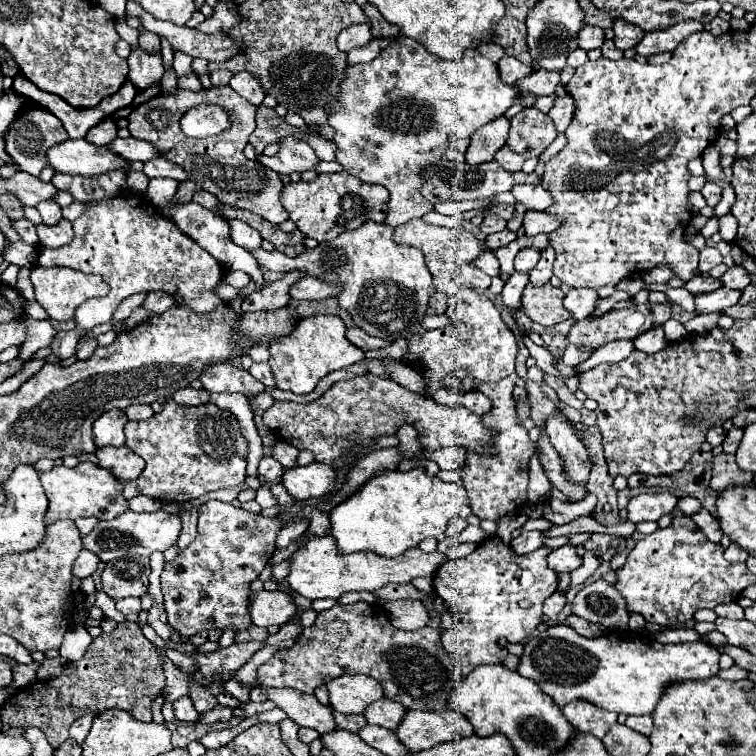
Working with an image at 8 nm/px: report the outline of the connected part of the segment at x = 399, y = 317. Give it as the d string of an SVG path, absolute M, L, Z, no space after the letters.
M364 222L358 230L346 230L336 240L322 242L314 250L304 250L304 254L296 258L288 258L278 250L266 252L264 248L252 250L252 256L258 266L272 272L302 270L304 274L316 276L330 284L342 282L344 290L338 294L338 302L354 316L354 322L364 332L390 338L392 342L398 338L410 340L420 332L420 322L426 314L434 284L424 254L414 246L396 244L392 236L392 226L384 222Z

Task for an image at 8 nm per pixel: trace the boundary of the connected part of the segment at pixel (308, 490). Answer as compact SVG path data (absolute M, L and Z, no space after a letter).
M324 462L298 466L286 470L282 476L282 486L294 500L306 500L306 498L330 494L334 484L336 484L336 472L332 466Z

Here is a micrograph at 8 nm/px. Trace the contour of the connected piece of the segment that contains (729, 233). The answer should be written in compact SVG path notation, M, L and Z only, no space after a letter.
M726 214L720 218L720 228L724 228L724 242L732 242L736 236L736 218L732 214Z

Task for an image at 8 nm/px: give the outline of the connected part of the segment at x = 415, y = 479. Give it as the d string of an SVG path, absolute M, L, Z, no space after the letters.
M412 468L412 470L382 470L380 474L372 476L364 486L360 486L358 492L354 492L352 496L346 498L346 502L340 502L340 506L336 506L336 512L330 514L330 524L332 524L332 536L338 542L338 548L344 550L344 554L352 554L352 552L374 552L378 556L400 556L404 554L408 548L418 546L418 542L422 542L424 538L436 538L440 534L444 534L448 520L458 516L460 506L468 502L466 490L462 486L462 482L454 482L454 484L446 484L442 482L438 476L428 476L424 468Z

